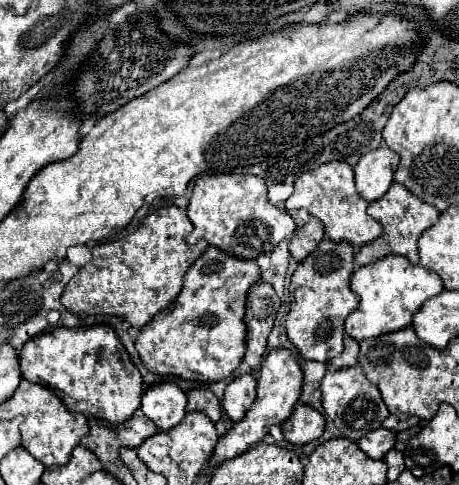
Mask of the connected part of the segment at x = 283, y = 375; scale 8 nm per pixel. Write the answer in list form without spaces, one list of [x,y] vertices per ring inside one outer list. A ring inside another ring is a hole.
[[[273,349],[265,359],[263,359],[263,367],[259,371],[259,381],[257,381],[257,399],[251,405],[251,409],[247,411],[247,415],[241,419],[241,423],[235,423],[231,427],[231,431],[227,431],[225,435],[221,435],[215,453],[211,457],[211,467],[233,459],[235,455],[247,451],[251,445],[259,443],[267,433],[271,425],[281,425],[291,413],[295,403],[301,397],[301,389],[303,389],[303,367],[299,363],[299,359],[289,351],[289,349]]]

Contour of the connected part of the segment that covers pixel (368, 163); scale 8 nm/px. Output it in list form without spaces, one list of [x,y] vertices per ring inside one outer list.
[[[379,147],[375,151],[365,153],[353,167],[357,193],[369,203],[381,199],[393,183],[393,173],[397,165],[399,157],[389,147]]]

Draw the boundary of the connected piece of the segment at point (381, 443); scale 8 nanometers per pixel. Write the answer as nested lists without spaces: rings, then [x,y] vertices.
[[[375,429],[375,431],[367,433],[365,437],[361,437],[357,441],[357,445],[371,459],[383,459],[385,453],[389,449],[393,449],[393,445],[395,445],[395,433],[389,429]]]

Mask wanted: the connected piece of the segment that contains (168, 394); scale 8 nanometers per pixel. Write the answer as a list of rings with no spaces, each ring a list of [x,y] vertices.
[[[163,381],[143,393],[141,411],[157,425],[159,431],[173,429],[185,417],[187,397],[177,383]]]

